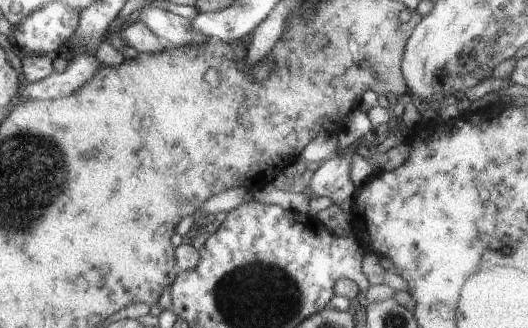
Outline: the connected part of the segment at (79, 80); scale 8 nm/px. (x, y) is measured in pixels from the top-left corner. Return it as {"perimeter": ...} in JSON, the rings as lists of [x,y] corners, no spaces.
{"perimeter":[[[80,54],[75,56],[70,62],[64,72],[52,72],[50,76],[46,76],[43,80],[22,83],[20,90],[18,90],[18,101],[31,100],[48,100],[60,98],[60,96],[67,96],[75,92],[86,84],[94,72],[98,72],[103,64],[98,62],[95,55]]]}

